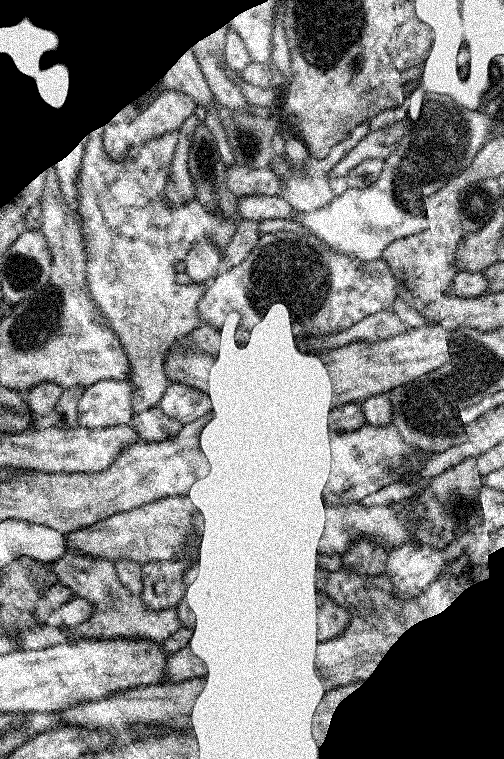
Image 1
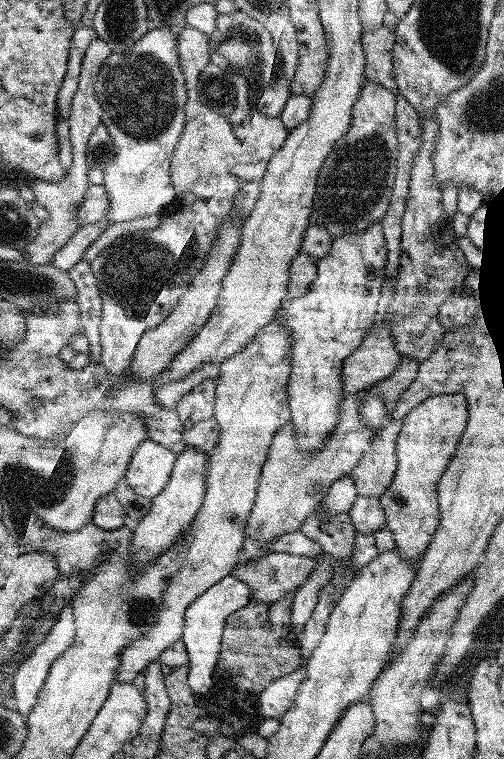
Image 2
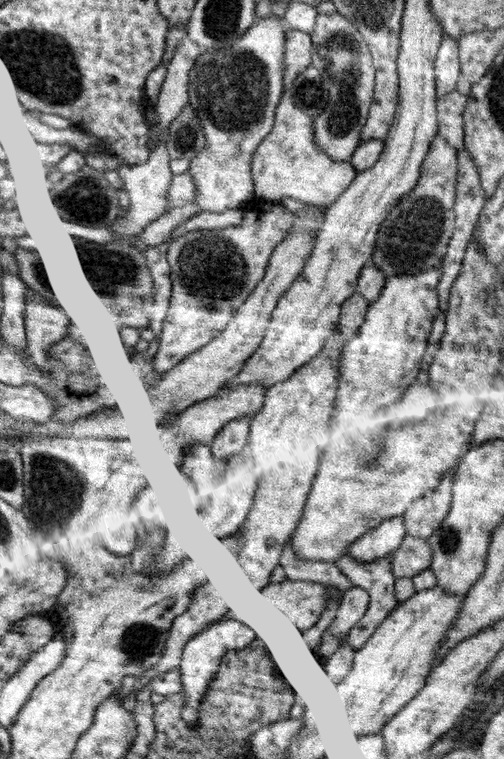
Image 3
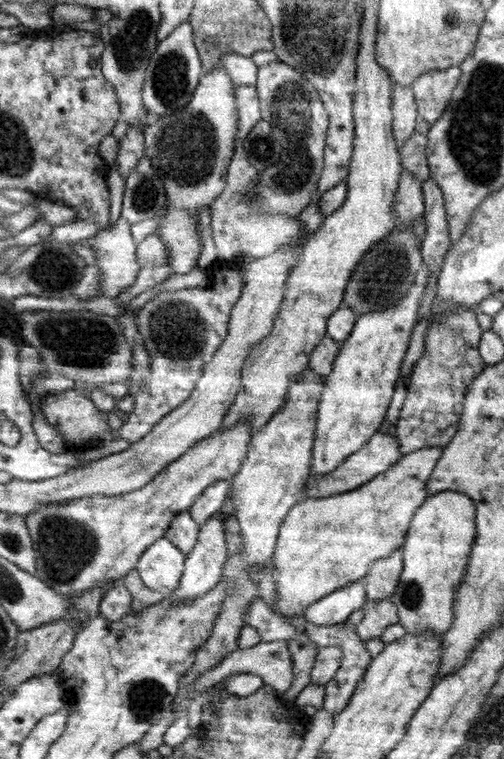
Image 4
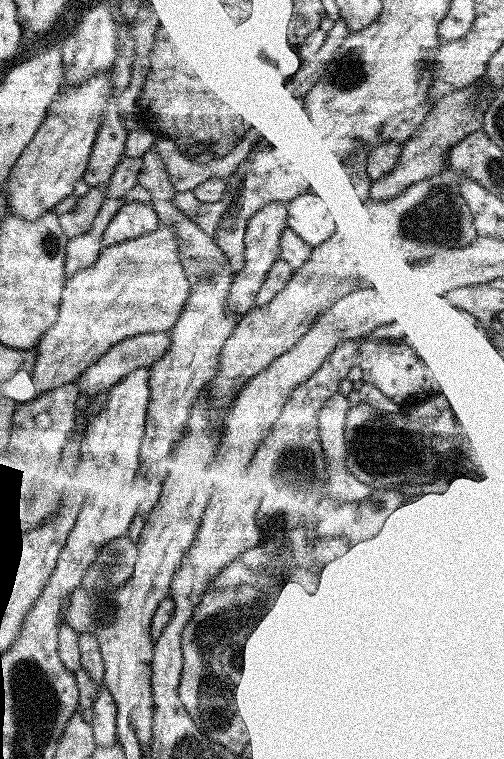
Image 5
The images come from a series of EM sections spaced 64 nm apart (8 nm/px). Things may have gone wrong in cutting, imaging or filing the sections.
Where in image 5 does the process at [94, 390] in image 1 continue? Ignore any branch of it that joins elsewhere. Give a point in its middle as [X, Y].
[310, 217]

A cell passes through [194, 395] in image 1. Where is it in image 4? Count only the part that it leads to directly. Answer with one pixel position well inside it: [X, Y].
[211, 501]

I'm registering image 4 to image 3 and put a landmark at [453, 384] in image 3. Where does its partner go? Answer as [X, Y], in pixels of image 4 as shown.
[421, 426]

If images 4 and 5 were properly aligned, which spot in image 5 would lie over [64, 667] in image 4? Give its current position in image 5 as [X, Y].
[436, 94]

